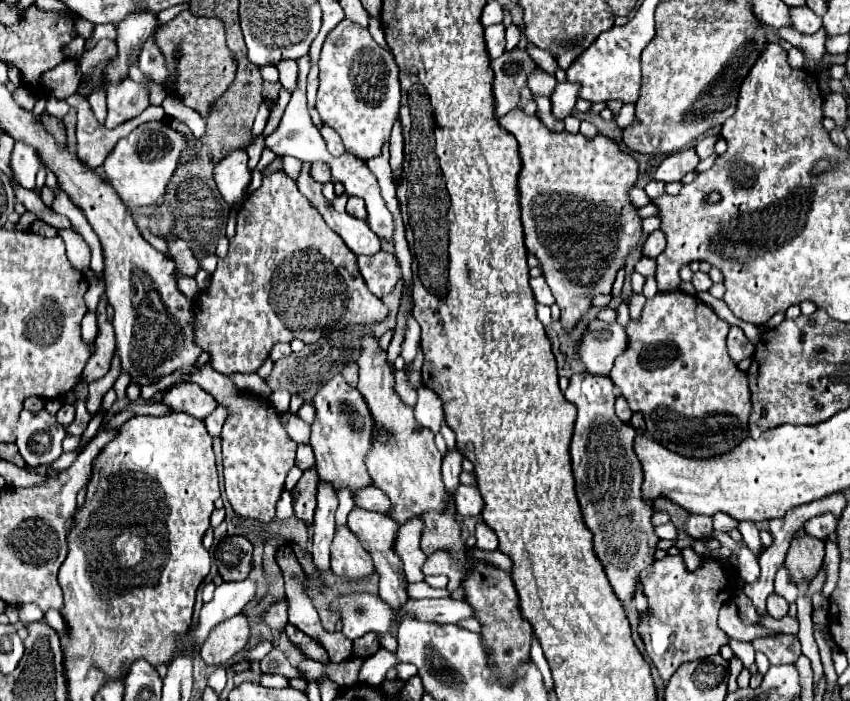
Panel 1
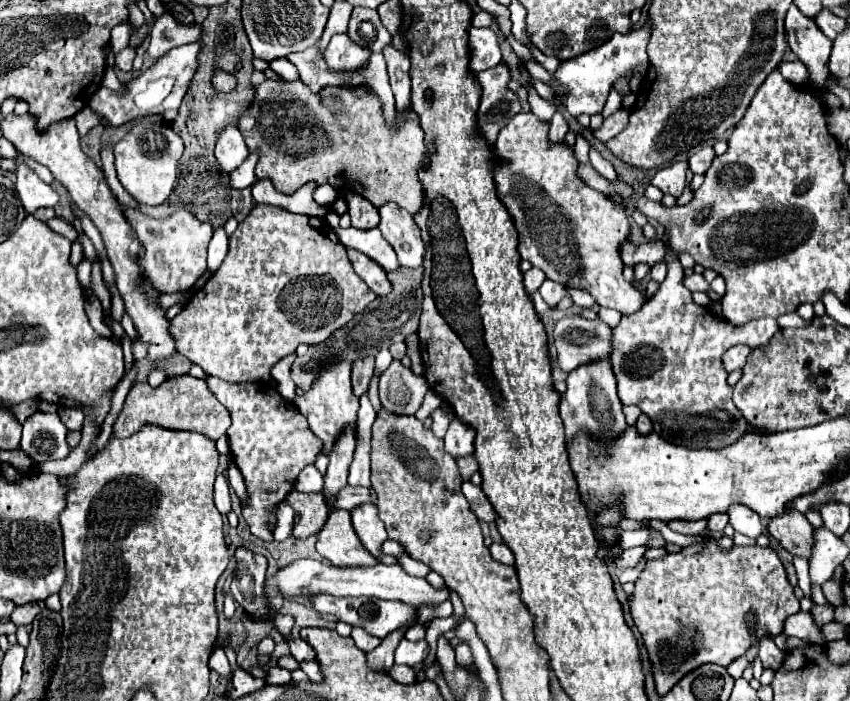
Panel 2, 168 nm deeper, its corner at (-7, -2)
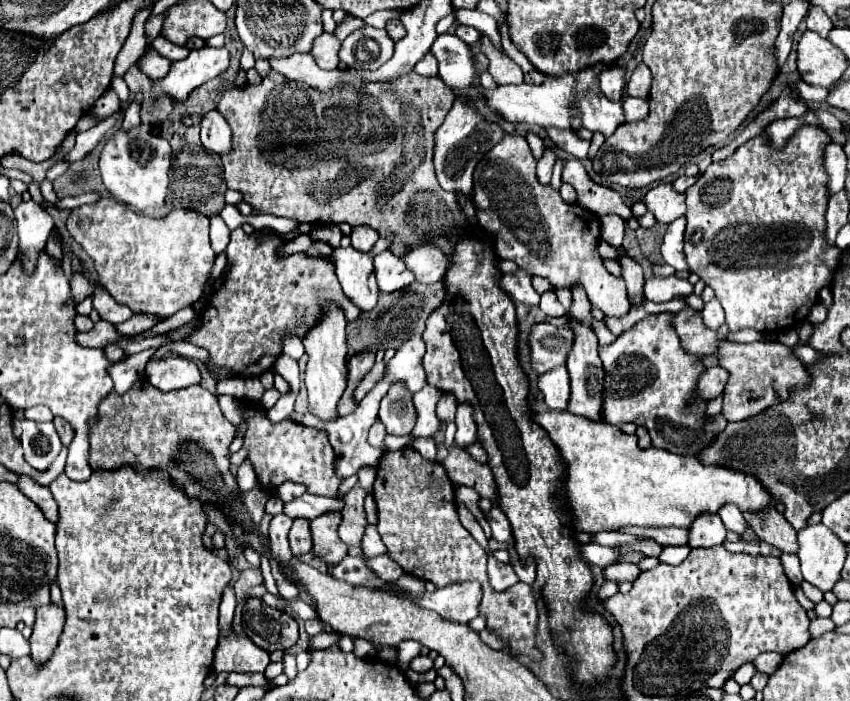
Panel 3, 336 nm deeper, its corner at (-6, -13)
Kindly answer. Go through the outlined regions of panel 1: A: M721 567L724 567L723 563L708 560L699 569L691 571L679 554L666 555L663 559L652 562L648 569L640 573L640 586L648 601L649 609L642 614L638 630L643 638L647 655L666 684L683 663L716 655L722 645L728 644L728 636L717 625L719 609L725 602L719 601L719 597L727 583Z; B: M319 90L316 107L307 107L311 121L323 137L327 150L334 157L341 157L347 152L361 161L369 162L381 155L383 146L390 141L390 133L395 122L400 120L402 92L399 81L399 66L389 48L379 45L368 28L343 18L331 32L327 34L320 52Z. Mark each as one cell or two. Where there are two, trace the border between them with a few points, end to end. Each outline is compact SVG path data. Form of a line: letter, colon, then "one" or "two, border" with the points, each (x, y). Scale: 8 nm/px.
A: one
B: two, border (316, 107), (319, 116), (338, 134), (347, 151)

